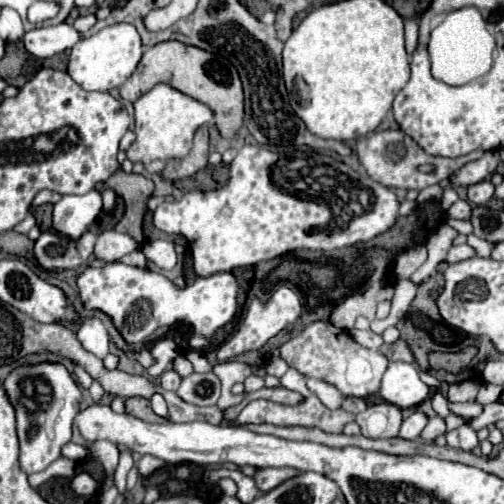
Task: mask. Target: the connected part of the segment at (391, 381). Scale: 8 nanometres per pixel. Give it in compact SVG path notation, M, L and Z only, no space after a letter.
M390 362L380 394L386 402L398 408L414 408L430 396L430 386L426 386L414 364L408 362Z

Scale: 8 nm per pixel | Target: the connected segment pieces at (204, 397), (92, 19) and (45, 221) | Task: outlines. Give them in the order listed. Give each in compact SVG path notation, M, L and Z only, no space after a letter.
M190 374L182 380L178 392L184 402L196 404L196 406L214 406L220 398L220 380L216 374Z
M88 14L88 16L80 16L80 18L76 18L74 20L74 28L78 30L78 32L88 32L92 26L96 24L96 16L94 14Z
M42 204L38 208L32 208L32 214L36 216L36 222L44 232L52 230L52 206L50 204Z

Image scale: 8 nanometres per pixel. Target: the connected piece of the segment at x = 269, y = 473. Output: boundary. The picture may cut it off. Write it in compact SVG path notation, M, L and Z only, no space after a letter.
M262 468L256 472L254 480L256 480L260 492L270 492L272 488L280 486L282 482L286 482L298 474L300 472L296 468Z

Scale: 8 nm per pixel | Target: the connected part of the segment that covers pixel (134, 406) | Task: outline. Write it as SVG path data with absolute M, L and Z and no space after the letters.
M130 398L130 400L126 400L126 412L136 416L136 418L140 418L140 420L144 420L144 422L154 422L154 424L164 424L166 422L166 418L156 416L152 412L150 402L144 400L144 398Z

